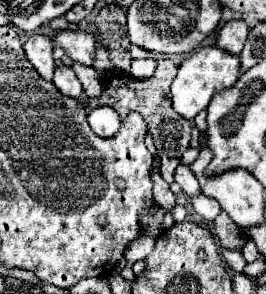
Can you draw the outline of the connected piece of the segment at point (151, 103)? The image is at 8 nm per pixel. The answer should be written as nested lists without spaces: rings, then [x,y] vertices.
[[[159,64],[157,72],[153,78],[147,80],[135,80],[133,76],[123,76],[123,74],[115,74],[115,76],[107,76],[105,78],[105,90],[99,98],[89,98],[87,106],[89,108],[99,108],[99,106],[111,106],[121,120],[127,118],[129,112],[139,112],[147,124],[147,130],[153,136],[153,142],[157,146],[157,154],[161,158],[161,176],[165,182],[173,182],[173,172],[175,168],[181,164],[181,156],[189,146],[191,140],[191,122],[181,118],[173,106],[171,106],[171,94],[169,94],[169,86],[173,82],[177,74],[177,66],[175,64]]]

